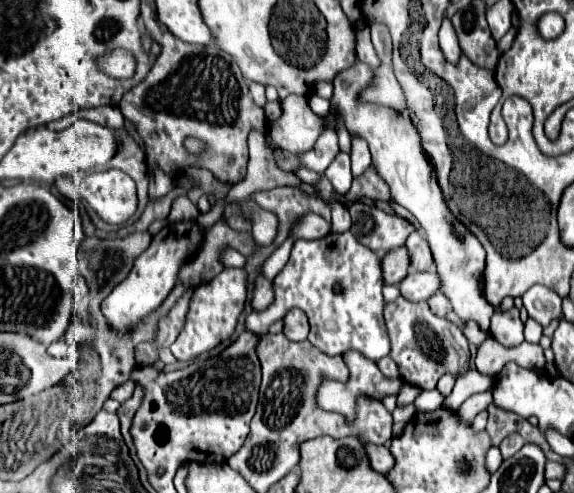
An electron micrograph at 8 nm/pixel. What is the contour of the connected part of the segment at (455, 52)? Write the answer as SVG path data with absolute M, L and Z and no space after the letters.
M445 18L443 24L441 24L439 44L441 44L441 50L443 50L445 58L451 64L457 64L459 62L459 56L461 56L461 48L459 48L459 42L457 42L457 36L455 36L455 30L453 30L449 18Z

